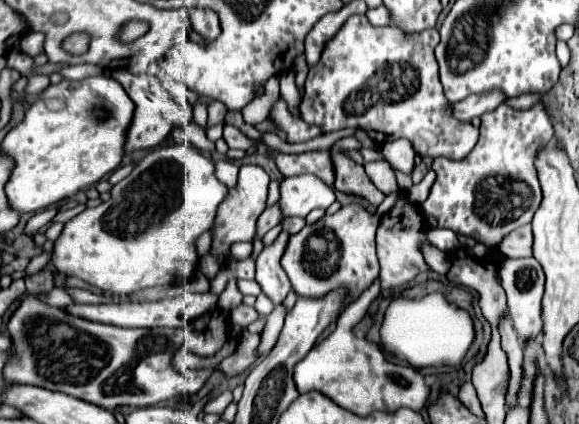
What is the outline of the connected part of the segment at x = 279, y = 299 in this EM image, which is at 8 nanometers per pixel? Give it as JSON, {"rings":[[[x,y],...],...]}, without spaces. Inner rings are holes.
{"rings":[[[281,231],[279,237],[271,245],[263,247],[263,251],[257,257],[257,277],[255,279],[261,285],[263,293],[275,305],[283,303],[283,299],[291,291],[291,283],[281,267],[281,255],[287,247],[287,239],[289,239],[289,233]]]}

